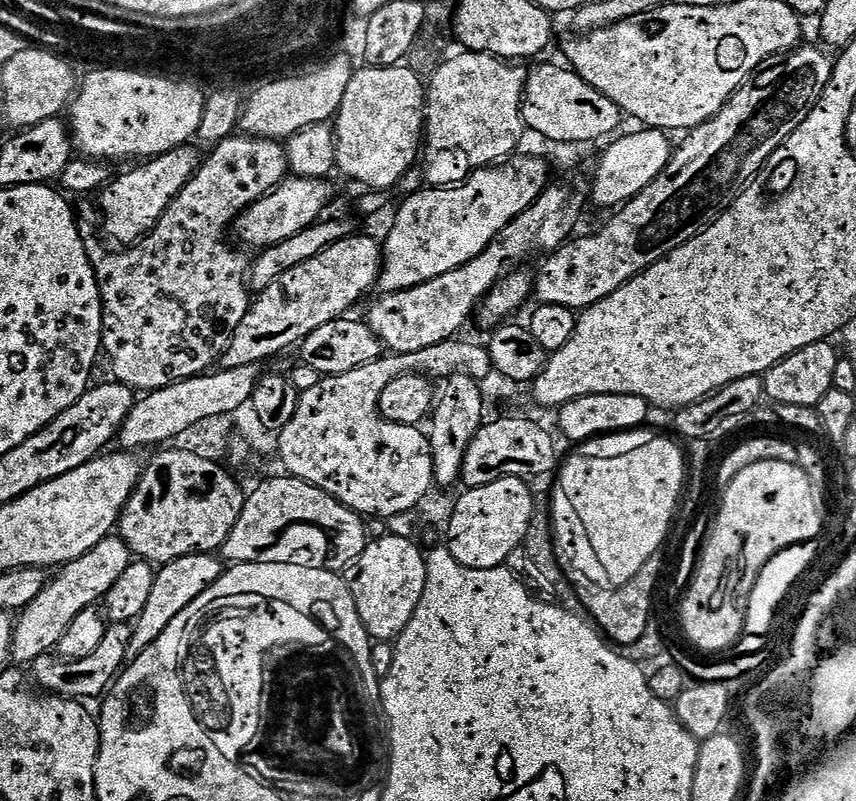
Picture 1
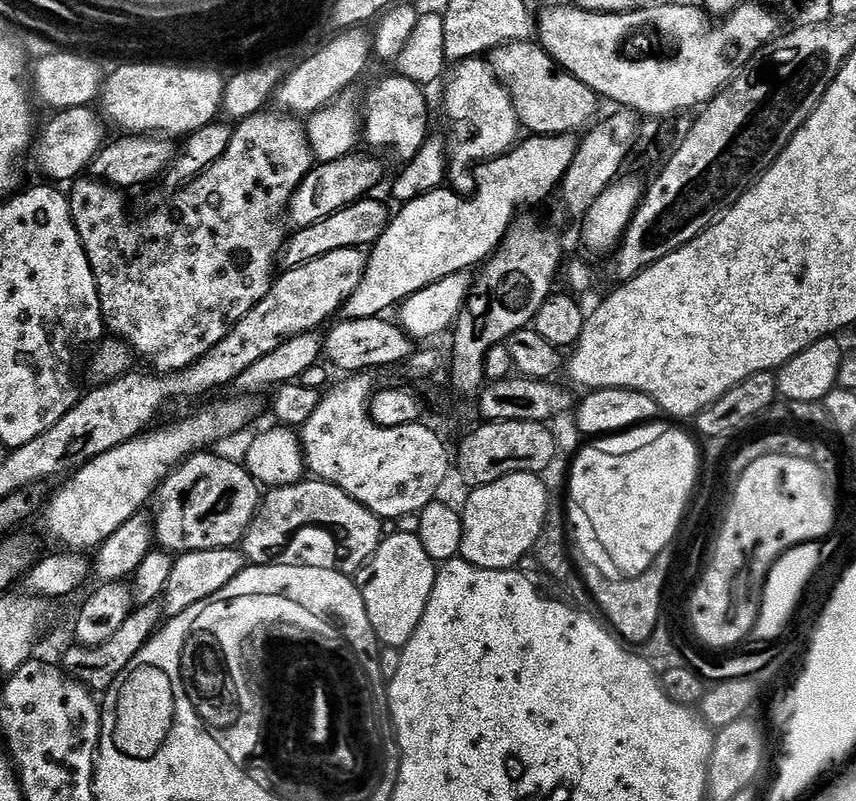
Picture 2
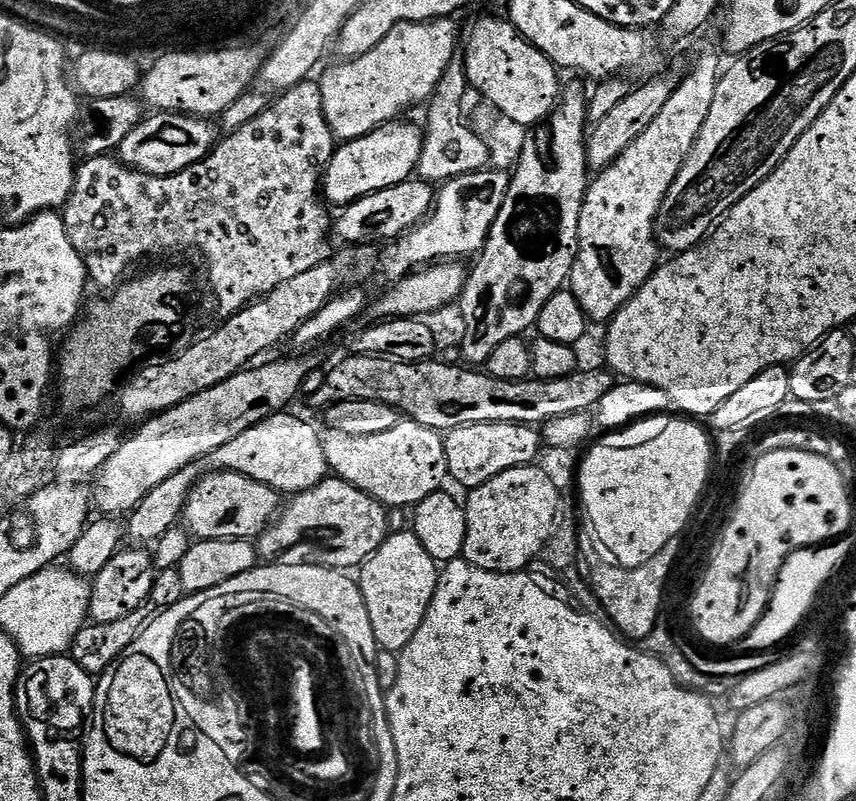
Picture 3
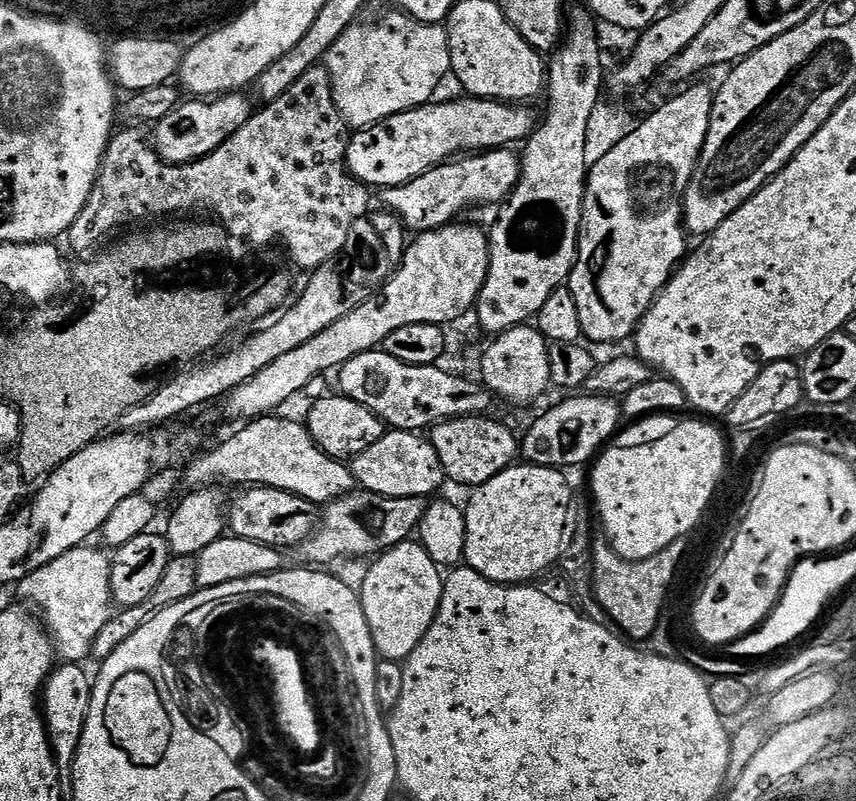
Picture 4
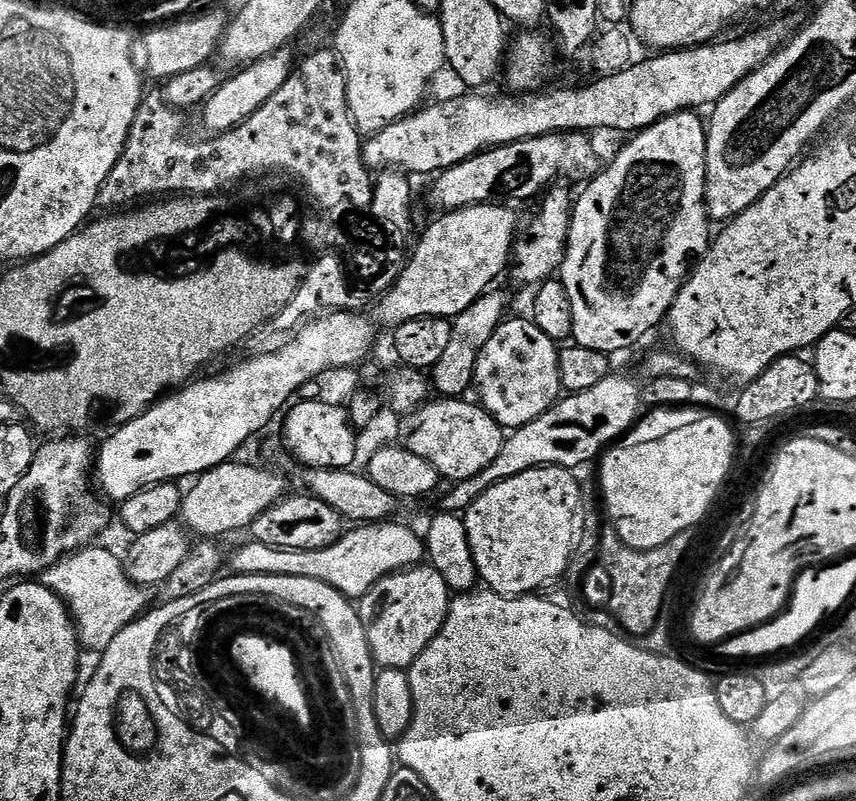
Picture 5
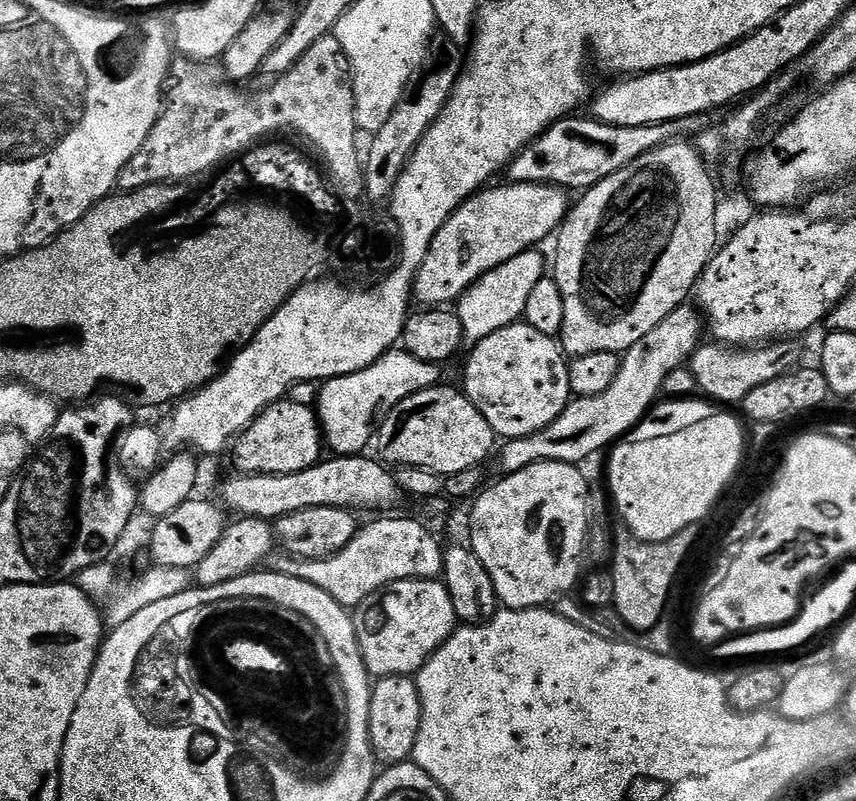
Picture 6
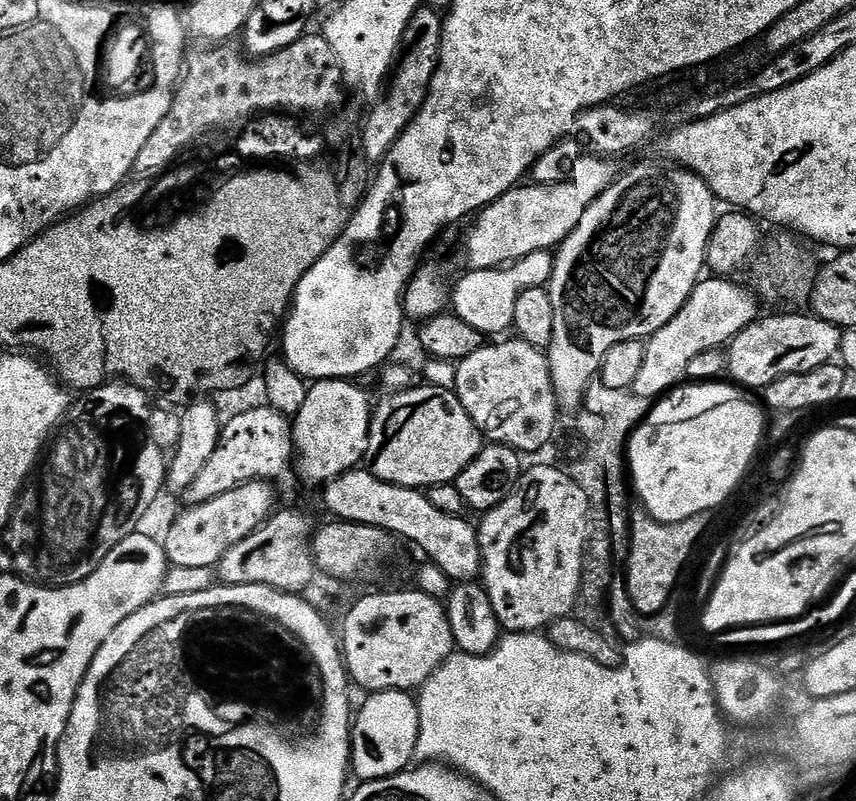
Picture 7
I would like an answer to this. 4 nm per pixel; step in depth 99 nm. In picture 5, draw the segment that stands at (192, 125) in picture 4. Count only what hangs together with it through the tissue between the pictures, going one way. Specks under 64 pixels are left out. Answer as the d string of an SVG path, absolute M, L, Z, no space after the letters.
M291 47L280 48L274 54L270 54L266 58L256 60L252 64L245 64L232 77L228 76L222 84L218 85L213 94L202 104L204 109L204 128L205 133L219 134L228 132L231 128L236 128L242 122L246 122L246 118L250 118L250 114L254 114L254 110L258 110L266 102L270 102L271 96L278 94L282 82L286 82L286 78L291 74L294 67L294 59L292 60Z

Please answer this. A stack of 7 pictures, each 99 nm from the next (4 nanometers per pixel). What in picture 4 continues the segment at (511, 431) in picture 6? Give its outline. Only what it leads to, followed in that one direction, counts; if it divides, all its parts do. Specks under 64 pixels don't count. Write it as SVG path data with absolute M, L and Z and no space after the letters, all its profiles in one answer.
M523 324L498 334L480 362L481 381L495 397L514 404L536 401L551 387L548 341L538 328Z

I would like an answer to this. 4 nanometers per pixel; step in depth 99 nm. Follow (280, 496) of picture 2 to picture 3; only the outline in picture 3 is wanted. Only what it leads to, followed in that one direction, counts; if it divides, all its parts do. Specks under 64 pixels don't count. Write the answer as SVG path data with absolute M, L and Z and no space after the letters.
M329 478L323 480L305 492L295 493L292 500L283 505L282 511L269 524L268 529L258 537L258 556L265 564L278 566L302 566L303 564L321 564L323 568L356 570L365 560L369 560L382 546L390 534L388 528L389 509L379 504L370 494L350 486L344 480Z

